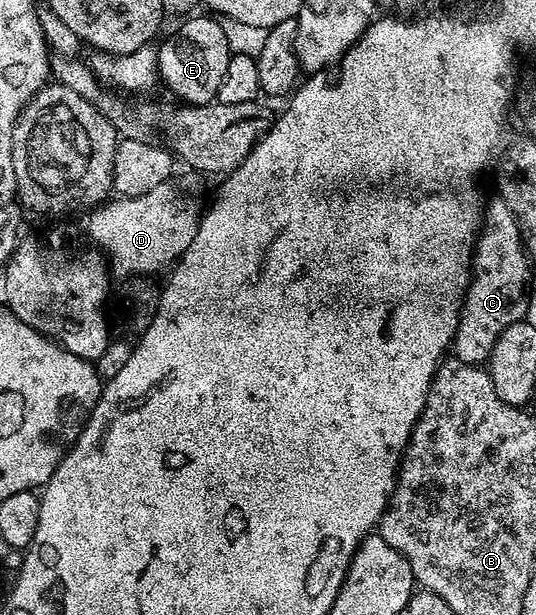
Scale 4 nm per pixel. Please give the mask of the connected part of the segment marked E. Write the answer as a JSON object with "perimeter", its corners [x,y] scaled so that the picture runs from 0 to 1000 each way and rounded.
{"perimeter":[[[351,28],[351,36],[321,62],[295,70],[297,133],[312,138],[334,158],[328,161],[336,167],[351,172],[382,172],[407,161],[412,128],[420,124],[420,109],[427,104],[433,85],[407,28],[364,28]]]}

